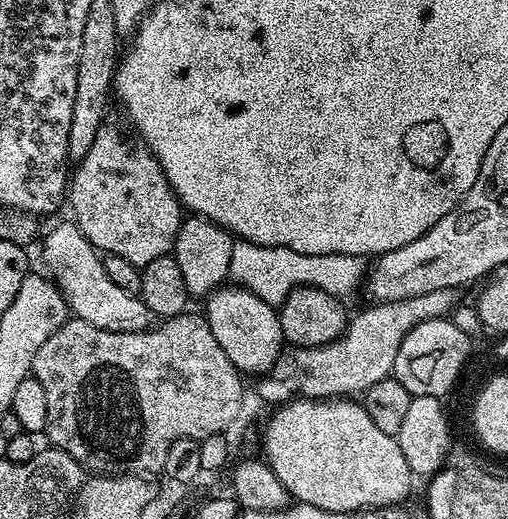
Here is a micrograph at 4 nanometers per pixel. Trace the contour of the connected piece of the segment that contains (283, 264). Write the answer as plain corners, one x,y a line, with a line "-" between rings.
244,241
234,242
231,249
231,269
229,279
236,286
255,293
264,303
280,308
281,302
297,287
323,289
338,297
346,297
357,286
362,286
367,275
366,260
359,255
312,255
295,253
282,247
264,247

